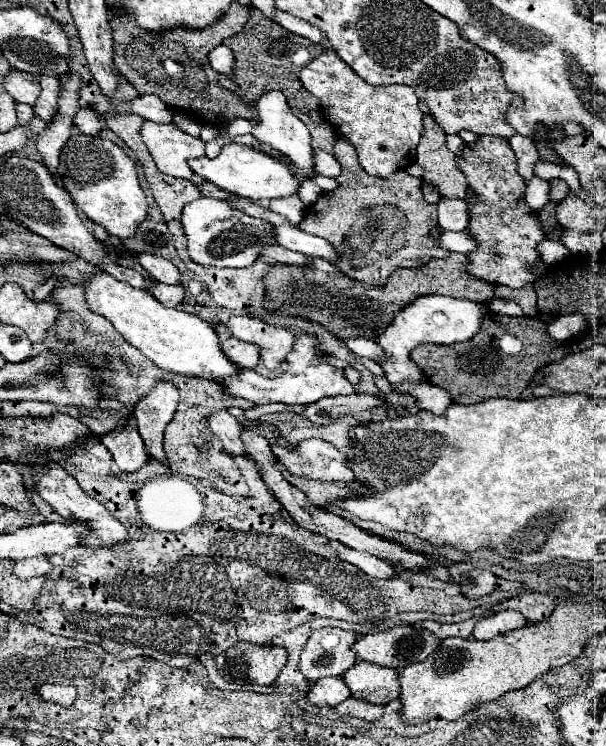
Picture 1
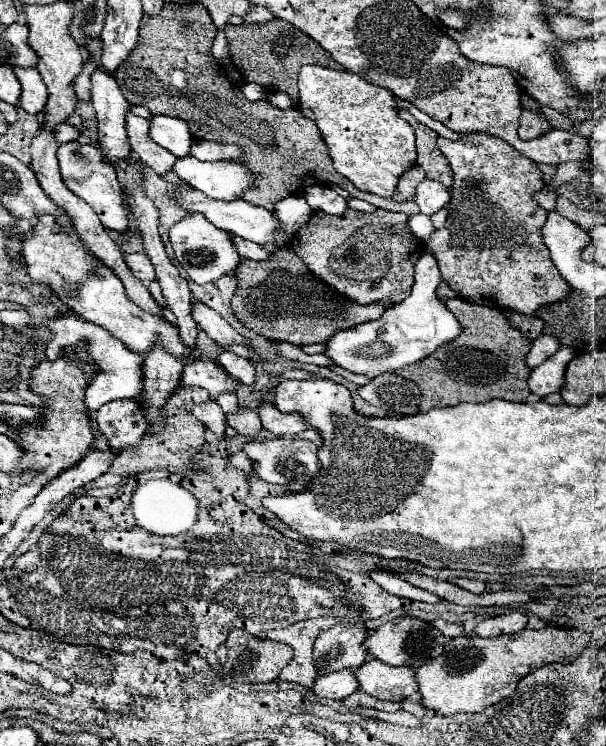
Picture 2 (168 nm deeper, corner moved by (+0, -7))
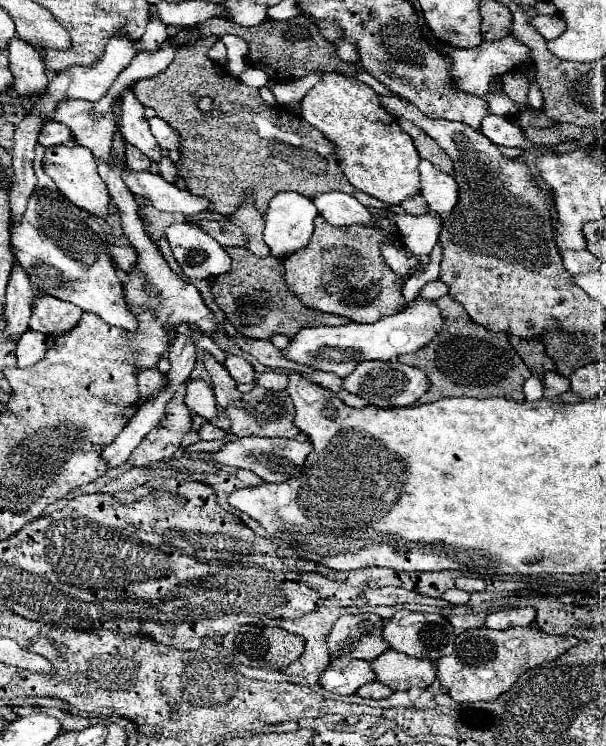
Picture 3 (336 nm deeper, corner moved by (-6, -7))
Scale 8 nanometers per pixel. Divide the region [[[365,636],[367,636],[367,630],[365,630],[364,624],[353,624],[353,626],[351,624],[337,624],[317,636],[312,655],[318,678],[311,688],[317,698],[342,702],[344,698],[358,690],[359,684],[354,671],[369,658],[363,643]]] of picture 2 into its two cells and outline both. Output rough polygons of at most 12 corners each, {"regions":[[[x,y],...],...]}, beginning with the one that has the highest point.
{"regions":[[[364,624],[321,632],[318,675],[360,668],[369,658]],[[354,671],[318,675],[317,698],[342,702],[358,688]]]}

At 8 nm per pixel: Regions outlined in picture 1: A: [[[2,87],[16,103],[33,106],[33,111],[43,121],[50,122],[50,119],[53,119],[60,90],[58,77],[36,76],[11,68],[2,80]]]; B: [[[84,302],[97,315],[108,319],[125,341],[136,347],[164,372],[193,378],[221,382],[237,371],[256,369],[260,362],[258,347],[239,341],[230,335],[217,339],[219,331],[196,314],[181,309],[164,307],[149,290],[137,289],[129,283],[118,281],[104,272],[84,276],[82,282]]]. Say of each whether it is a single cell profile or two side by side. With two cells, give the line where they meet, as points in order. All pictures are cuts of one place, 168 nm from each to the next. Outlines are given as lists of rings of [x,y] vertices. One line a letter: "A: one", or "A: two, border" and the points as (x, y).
A: two, border (38, 76), (37, 96), (32, 105)
B: two, border (221, 339), (219, 342), (220, 350), (239, 370)

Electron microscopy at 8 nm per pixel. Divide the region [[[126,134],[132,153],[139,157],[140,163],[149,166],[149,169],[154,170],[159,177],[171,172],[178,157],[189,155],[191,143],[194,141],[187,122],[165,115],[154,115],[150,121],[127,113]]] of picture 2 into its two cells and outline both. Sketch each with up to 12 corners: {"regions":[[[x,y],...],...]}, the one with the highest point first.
{"regions":[[[127,113],[126,134],[140,163],[162,177],[178,156],[153,141],[150,120]],[[154,115],[153,141],[175,156],[189,155],[194,137],[180,118]]]}

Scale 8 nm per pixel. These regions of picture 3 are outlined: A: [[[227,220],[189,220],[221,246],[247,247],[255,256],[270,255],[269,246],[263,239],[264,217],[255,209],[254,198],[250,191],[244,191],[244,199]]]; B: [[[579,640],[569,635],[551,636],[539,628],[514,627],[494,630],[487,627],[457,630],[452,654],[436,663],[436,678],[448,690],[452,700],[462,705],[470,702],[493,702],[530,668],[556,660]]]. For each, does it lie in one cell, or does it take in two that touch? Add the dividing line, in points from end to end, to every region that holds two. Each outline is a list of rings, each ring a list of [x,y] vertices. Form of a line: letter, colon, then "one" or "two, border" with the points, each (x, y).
A: two, border (227, 219), (243, 234), (246, 246)
B: one

